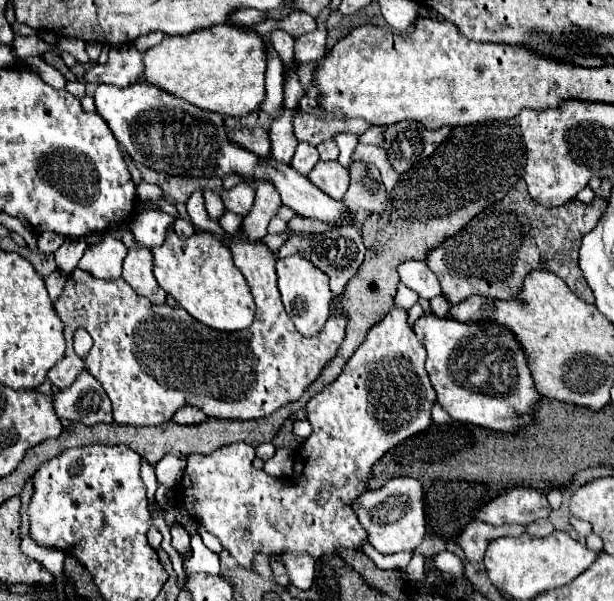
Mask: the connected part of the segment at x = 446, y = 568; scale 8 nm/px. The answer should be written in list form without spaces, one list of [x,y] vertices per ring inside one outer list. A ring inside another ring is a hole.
[[[440,552],[432,558],[432,564],[434,568],[442,570],[442,572],[450,572],[454,574],[454,578],[464,578],[464,566],[462,566],[462,560],[452,554],[452,552]]]

